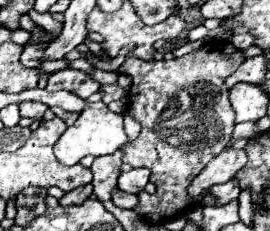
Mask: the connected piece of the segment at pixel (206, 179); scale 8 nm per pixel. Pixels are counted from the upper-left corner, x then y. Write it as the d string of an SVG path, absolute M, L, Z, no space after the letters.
M225 148L201 170L201 174L191 182L191 188L187 192L191 192L191 196L199 196L213 184L223 184L231 180L245 164L247 164L247 152L243 148L241 150Z

